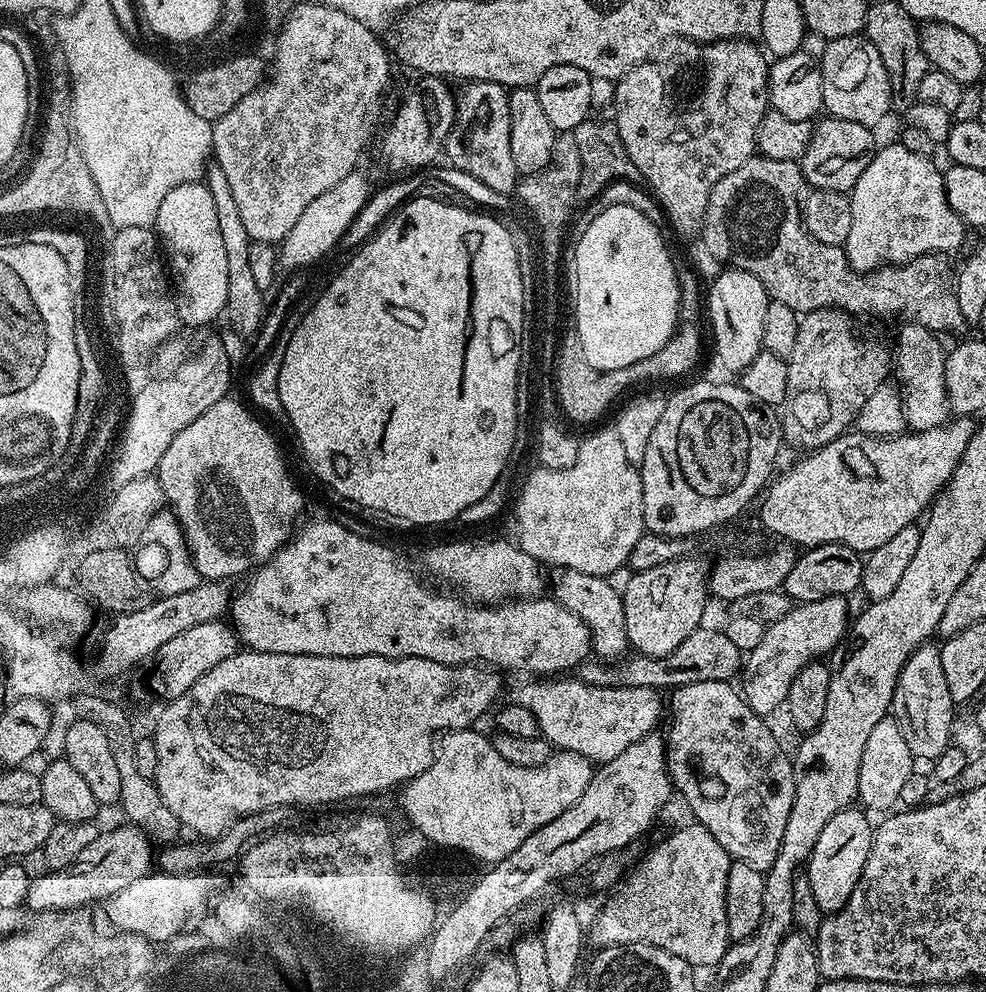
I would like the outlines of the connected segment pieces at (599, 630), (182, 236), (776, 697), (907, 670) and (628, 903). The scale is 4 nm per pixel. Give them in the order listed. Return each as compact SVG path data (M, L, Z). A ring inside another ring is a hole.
M569 568L557 571L555 574L557 576L553 580L551 577L550 580L551 588L553 584L551 595L562 606L566 606L566 610L576 612L578 618L586 622L592 639L592 652L604 662L612 662L623 657L629 647L624 625L624 597L618 588L611 584L613 581L594 574L582 574Z
M197 182L174 186L174 190L170 190L166 198L162 198L162 206L158 206L154 231L158 237L159 247L166 253L166 264L174 281L177 321L181 325L189 324L192 328L200 328L203 324L210 323L219 312L221 315L228 307L226 286L230 286L230 277L226 271L226 245L222 242L218 213L214 210L214 198L210 198L208 185Z
M831 596L818 602L796 604L784 618L765 627L762 642L747 653L742 664L742 695L750 710L754 710L757 716L771 717L771 712L787 701L790 682L798 670L824 658L836 643L839 645L845 639L850 628L848 603L845 597Z
M935 643L923 644L902 666L898 686L894 690L890 715L897 720L902 735L910 748L910 754L917 761L937 760L953 743L954 705L950 689L946 687L946 673L942 671L942 658Z
M700 823L689 825L666 837L637 866L636 873L623 881L616 900L610 901L597 914L592 928L590 924L591 943L593 940L600 948L649 944L682 958L696 970L715 969L719 965L730 947L724 905L728 873L724 870L712 872L711 847L692 848L692 844L711 845L713 839Z

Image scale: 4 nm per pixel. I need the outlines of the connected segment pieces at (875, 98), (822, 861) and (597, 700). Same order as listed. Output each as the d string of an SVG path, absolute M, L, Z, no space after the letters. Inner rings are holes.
M847 36L828 41L825 54L818 60L822 74L823 111L846 122L862 122L862 126L875 129L892 112L892 87L882 66L878 50L867 36Z
M856 806L843 808L838 814L834 814L834 818L826 822L822 834L818 834L818 842L807 862L806 875L810 890L814 890L814 902L818 902L820 911L825 914L835 914L844 909L850 894L854 894L854 886L858 886L858 878L862 878L866 858L870 858L874 824L863 814L865 815Z
M552 678L547 682L524 684L514 696L515 703L530 710L540 727L540 736L561 752L573 752L584 756L597 765L606 763L610 758L618 758L626 746L634 746L642 737L649 735L660 720L660 696L655 688L603 688L590 686L578 678Z

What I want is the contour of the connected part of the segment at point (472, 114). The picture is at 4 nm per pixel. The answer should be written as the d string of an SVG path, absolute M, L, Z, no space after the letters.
M485 80L468 82L461 88L464 89L456 96L455 125L442 145L443 155L448 155L447 163L478 178L478 182L486 182L490 190L515 193L518 173L514 166L514 154L510 154L509 89L503 84Z

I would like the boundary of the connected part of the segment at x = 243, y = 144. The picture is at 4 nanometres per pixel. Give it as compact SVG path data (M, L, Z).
M314 2L297 3L293 10L289 13L283 27L280 28L276 37L276 57L273 58L272 64L270 60L270 75L265 83L259 84L254 91L246 94L246 98L242 98L242 102L238 102L234 106L234 110L230 110L230 114L222 114L222 118L212 124L212 151L214 153L214 163L222 166L222 170L226 170L226 179L230 182L230 191L234 193L234 203L238 205L238 214L242 218L242 223L246 225L246 234L249 241L266 242L267 244L279 245L281 240L286 238L286 234L290 234L290 230L294 230L294 222L298 222L298 218L302 218L302 210L306 210L306 206L310 206L310 202L314 202L314 198L318 198L318 194L326 194L326 190L330 190L330 186L338 186L338 182L342 182L342 178L346 178L346 174L357 171L360 160L360 151L364 148L364 143L368 140L368 130L372 126L372 119L376 116L376 107L380 104L380 95L388 88L388 56L390 60L390 52L384 49L384 44L379 40L377 33L371 28L367 28L362 22L358 22L358 18L350 18L350 14L342 14L342 10L334 10L330 6L318 6Z

